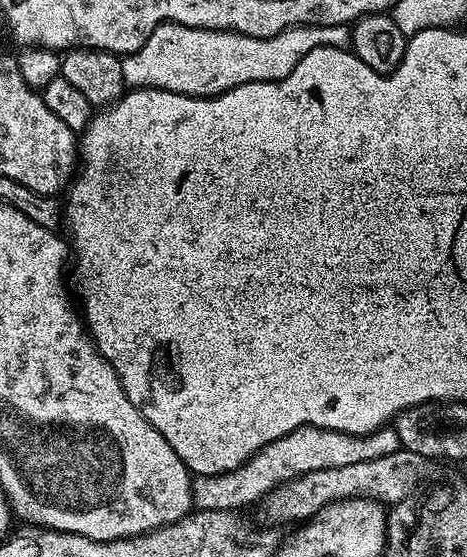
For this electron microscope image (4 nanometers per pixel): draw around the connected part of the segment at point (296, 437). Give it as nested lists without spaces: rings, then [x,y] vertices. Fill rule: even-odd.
[[[299,426],[293,432],[265,444],[241,468],[224,474],[199,476],[191,484],[191,501],[195,510],[242,511],[242,506],[262,503],[269,492],[282,482],[292,482],[305,472],[317,472],[327,468],[345,468],[345,464],[361,464],[364,460],[377,460],[377,456],[389,456],[401,449],[394,428],[374,430],[372,434],[346,434],[329,428]]]

